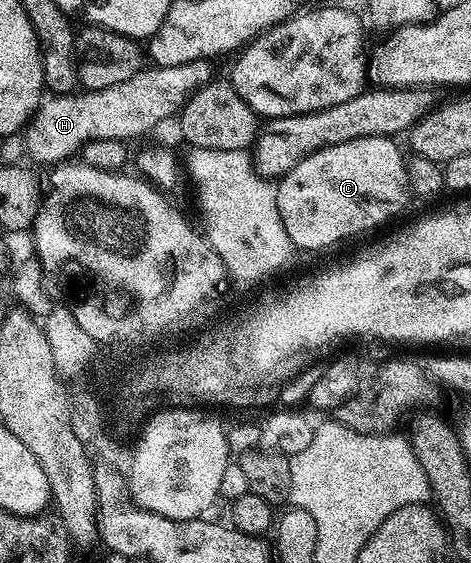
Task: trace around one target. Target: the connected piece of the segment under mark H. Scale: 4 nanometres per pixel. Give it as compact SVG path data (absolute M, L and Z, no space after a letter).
M206 59L165 68L145 66L138 74L134 74L134 78L126 78L126 82L118 82L118 86L110 86L106 90L86 90L78 96L49 95L36 105L36 111L23 129L25 153L50 166L75 157L87 140L131 142L135 136L144 136L163 120L171 116L173 119L193 92L214 79L212 64L211 59Z

